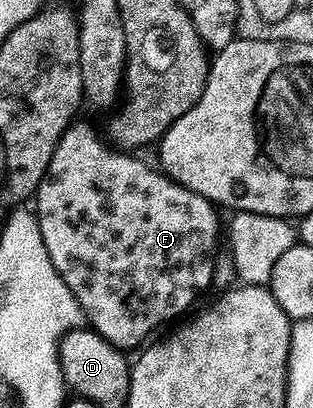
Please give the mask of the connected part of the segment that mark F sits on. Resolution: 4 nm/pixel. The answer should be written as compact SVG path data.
M82 118L68 126L53 150L53 158L49 158L47 176L41 178L41 186L35 191L33 211L45 250L49 250L49 258L65 286L77 298L86 323L115 348L138 349L162 324L190 313L196 307L195 299L212 287L215 247L219 236L221 240L219 216L210 200L170 180L158 167L150 168L135 157L138 155L112 146L101 132L100 136Z

